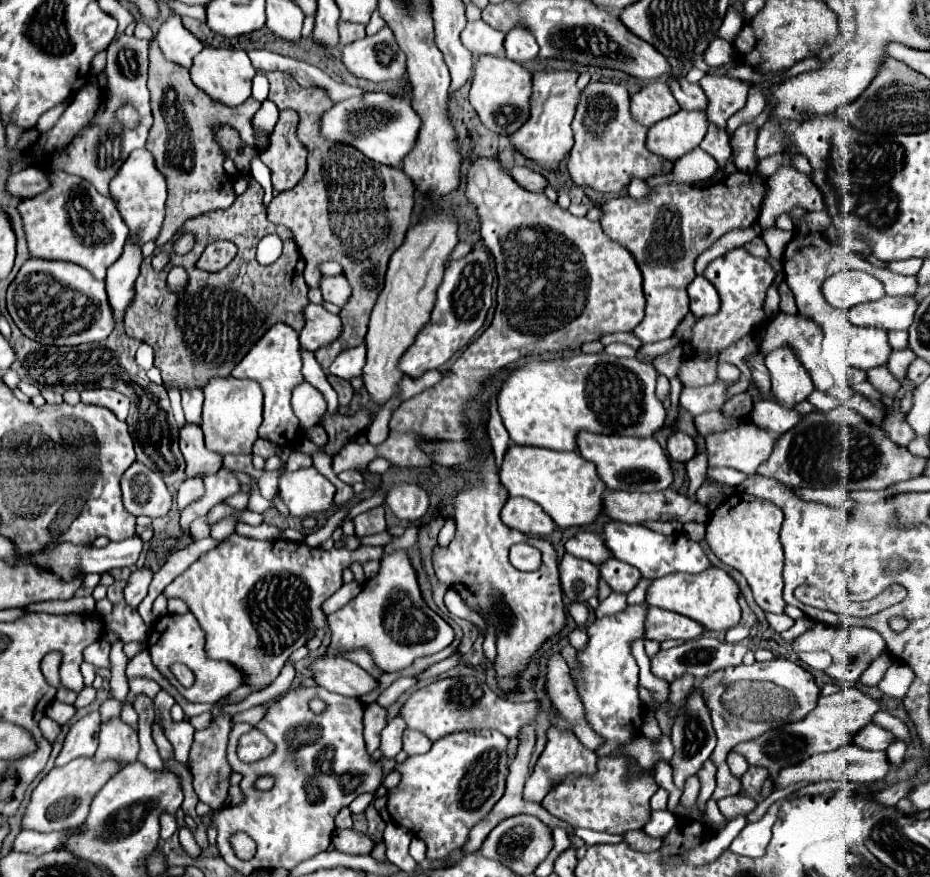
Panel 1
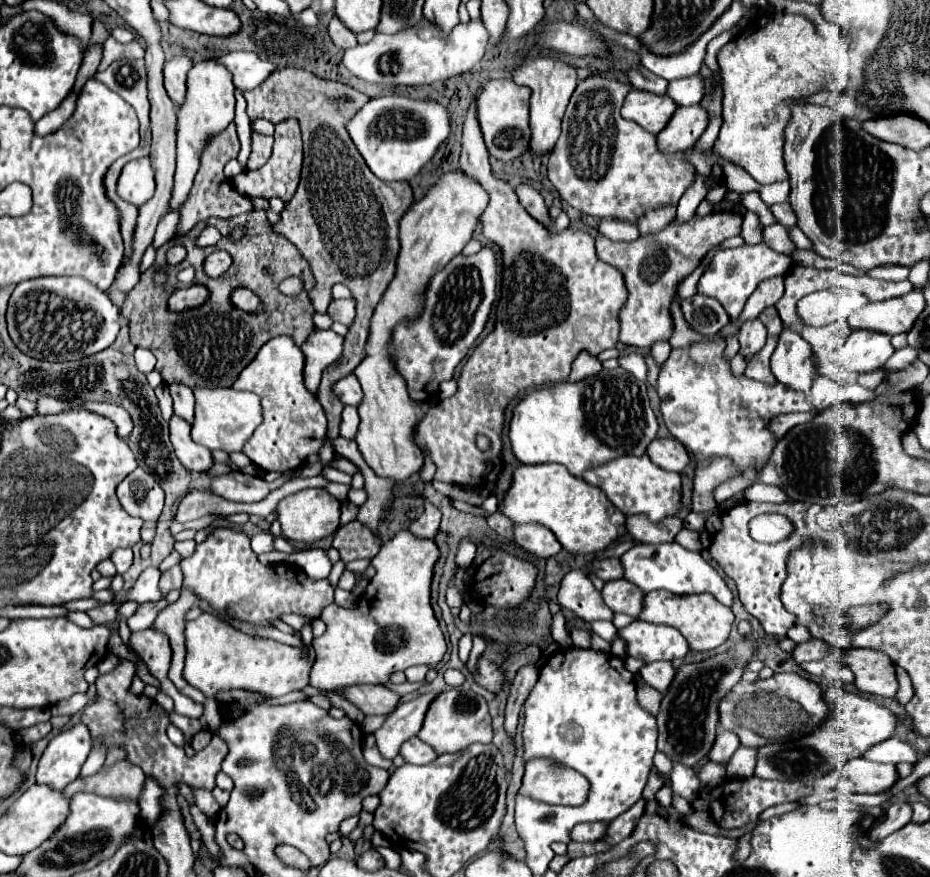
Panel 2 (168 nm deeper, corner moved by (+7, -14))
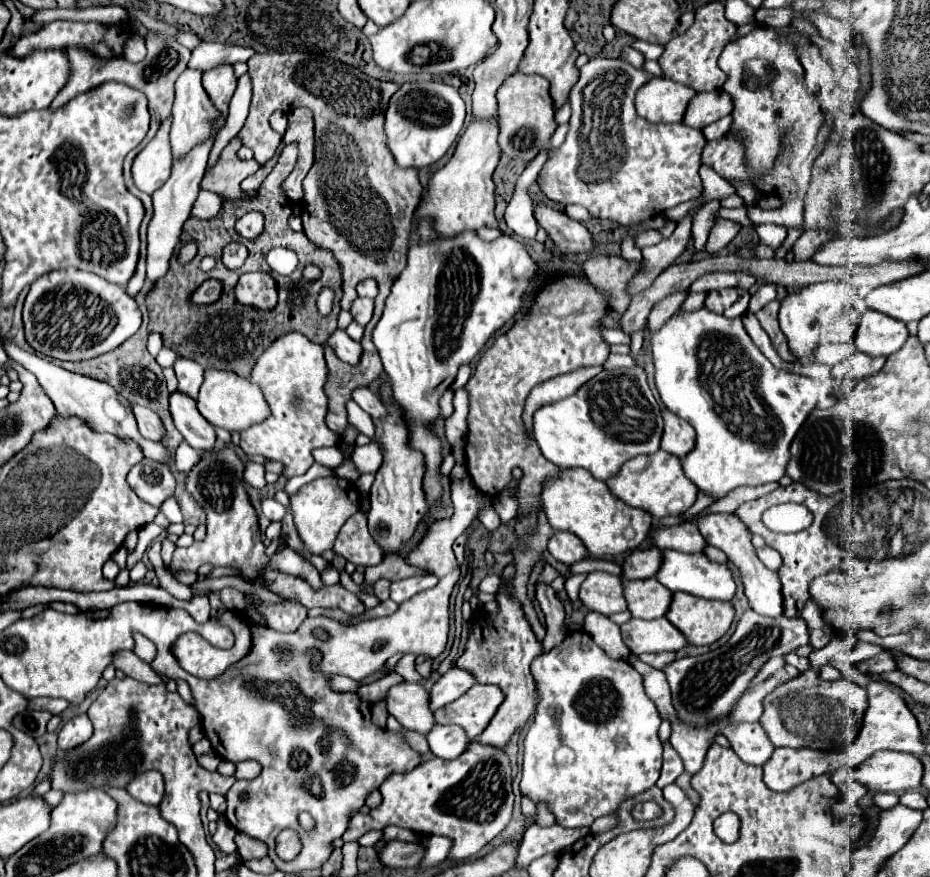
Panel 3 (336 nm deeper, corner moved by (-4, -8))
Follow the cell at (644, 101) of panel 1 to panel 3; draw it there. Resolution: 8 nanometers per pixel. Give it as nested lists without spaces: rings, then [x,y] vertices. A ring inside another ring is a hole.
[[[654,77],[636,95],[636,111],[650,123],[676,123],[684,119],[688,101],[696,95],[684,83]]]

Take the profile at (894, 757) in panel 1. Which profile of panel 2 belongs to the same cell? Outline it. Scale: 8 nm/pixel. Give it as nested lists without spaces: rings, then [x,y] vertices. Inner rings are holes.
[[[895,801],[889,805],[887,813],[885,813],[885,821],[879,823],[877,827],[873,827],[869,831],[869,837],[879,841],[879,839],[885,839],[887,835],[891,835],[893,831],[905,827],[909,821],[911,821],[911,815],[913,815],[913,809],[907,801]]]

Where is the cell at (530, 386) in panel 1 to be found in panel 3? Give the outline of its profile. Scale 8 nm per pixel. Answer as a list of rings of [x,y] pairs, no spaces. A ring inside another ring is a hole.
[[[638,365],[630,369],[600,371],[572,397],[556,401],[552,405],[544,405],[534,413],[534,439],[538,441],[542,455],[560,469],[582,467],[602,481],[614,477],[628,459],[640,453],[656,453],[660,449],[660,437],[662,437],[660,405],[656,403],[648,387],[644,369]]]

